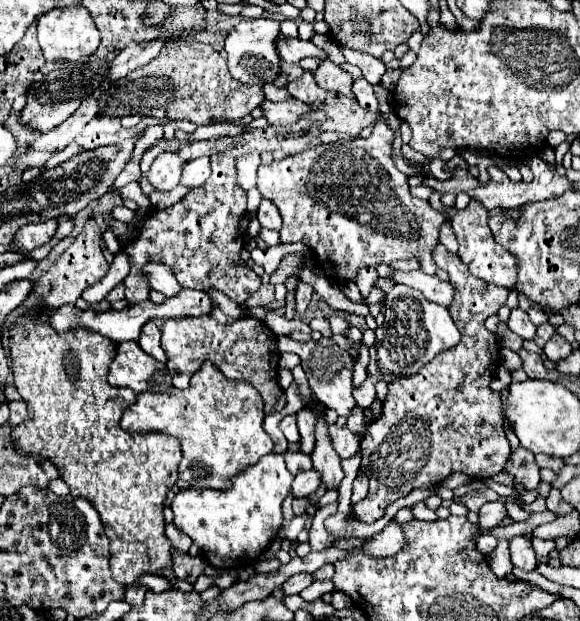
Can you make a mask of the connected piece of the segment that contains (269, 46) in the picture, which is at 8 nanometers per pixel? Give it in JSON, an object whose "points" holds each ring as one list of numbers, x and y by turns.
{"points":[[256,18,240,22,234,26,228,36,224,50,228,54,228,70,238,82,248,84,268,84,274,82,280,74,280,54,276,50,276,40,280,36,280,24,270,18]]}

